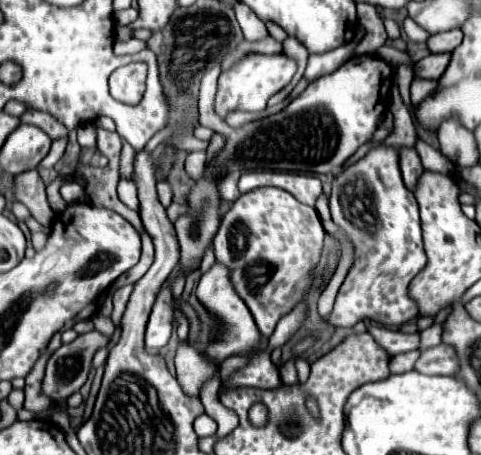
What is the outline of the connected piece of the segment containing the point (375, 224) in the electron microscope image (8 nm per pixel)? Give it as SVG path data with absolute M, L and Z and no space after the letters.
M376 145L362 159L344 167L332 181L330 195L332 221L344 231L346 239L354 249L354 263L338 291L334 311L328 319L332 327L354 327L364 317L388 327L400 327L418 315L416 303L408 297L408 285L412 277L426 265L426 255L422 247L418 203L402 181L398 159L400 157L394 147Z

